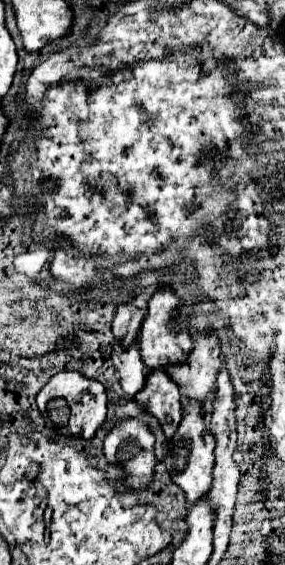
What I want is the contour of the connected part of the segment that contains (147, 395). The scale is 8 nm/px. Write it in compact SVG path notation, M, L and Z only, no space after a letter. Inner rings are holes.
M166 371L146 375L146 387L142 387L134 399L140 407L146 407L156 419L160 419L166 439L172 439L182 419L182 401L178 385L166 375Z

